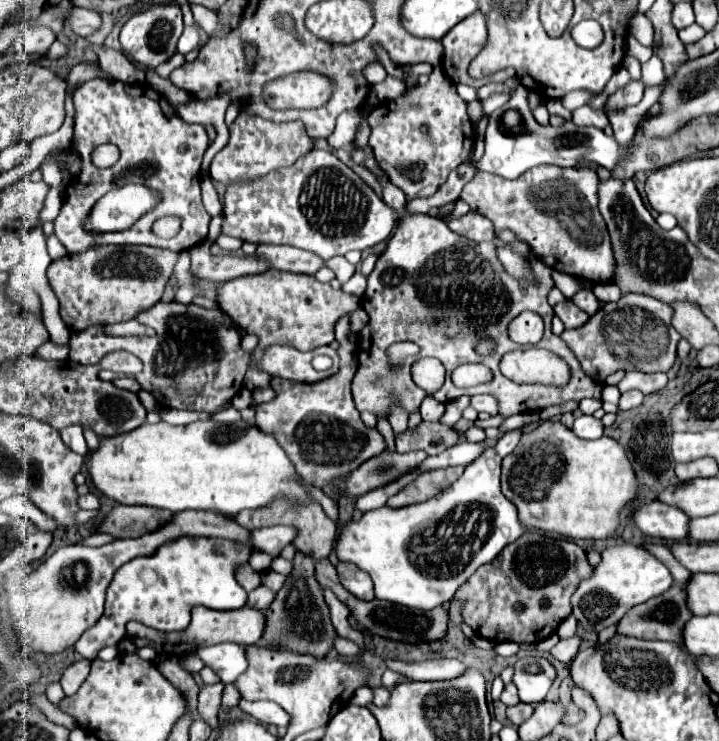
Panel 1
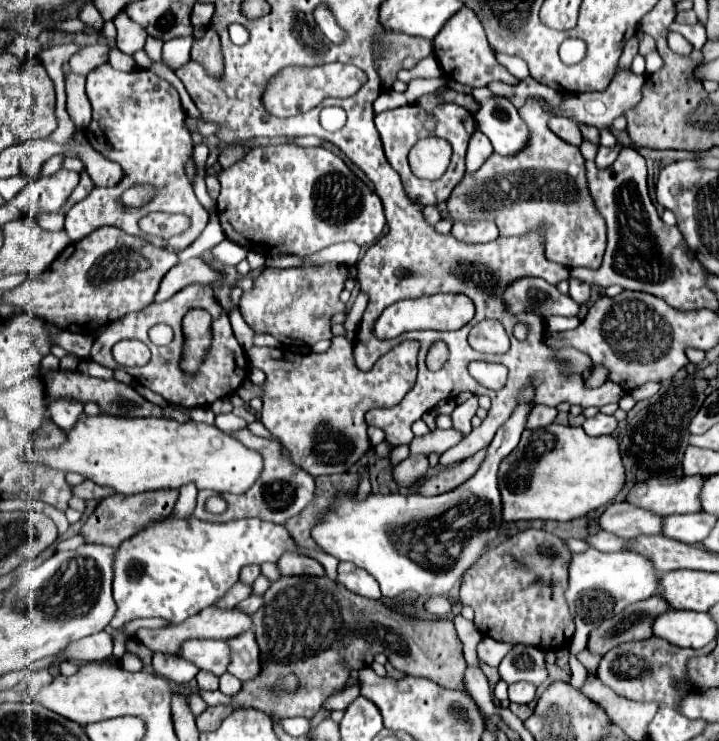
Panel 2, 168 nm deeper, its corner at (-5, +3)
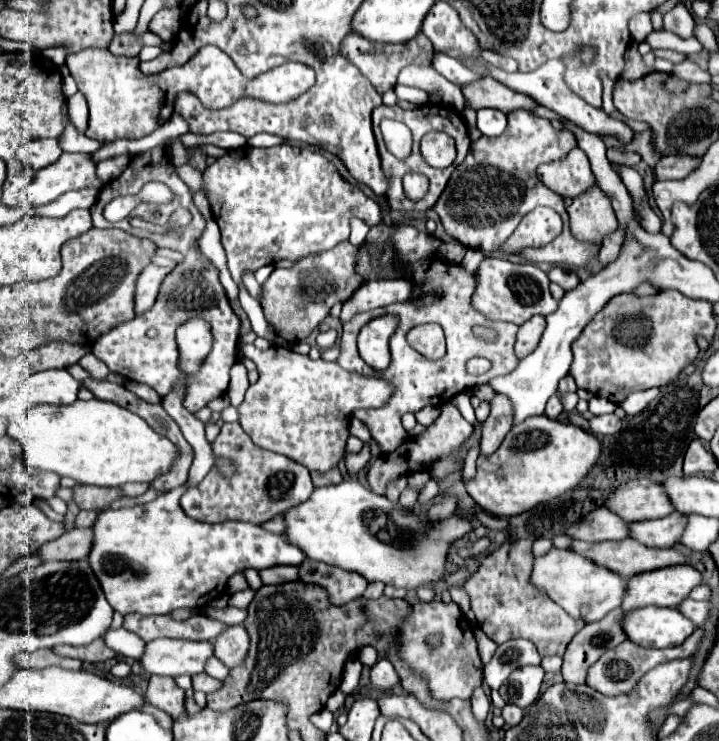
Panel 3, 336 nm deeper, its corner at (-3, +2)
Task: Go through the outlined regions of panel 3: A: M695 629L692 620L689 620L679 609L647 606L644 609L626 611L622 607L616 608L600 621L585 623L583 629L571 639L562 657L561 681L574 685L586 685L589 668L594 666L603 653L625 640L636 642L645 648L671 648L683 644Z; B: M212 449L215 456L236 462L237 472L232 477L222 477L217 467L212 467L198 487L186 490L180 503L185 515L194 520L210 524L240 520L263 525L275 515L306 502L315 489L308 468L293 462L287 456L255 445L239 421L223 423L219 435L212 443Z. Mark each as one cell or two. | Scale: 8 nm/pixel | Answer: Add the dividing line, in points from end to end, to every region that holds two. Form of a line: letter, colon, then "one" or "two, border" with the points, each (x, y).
A: two, border (627, 611), (622, 624), (628, 639)
B: one

